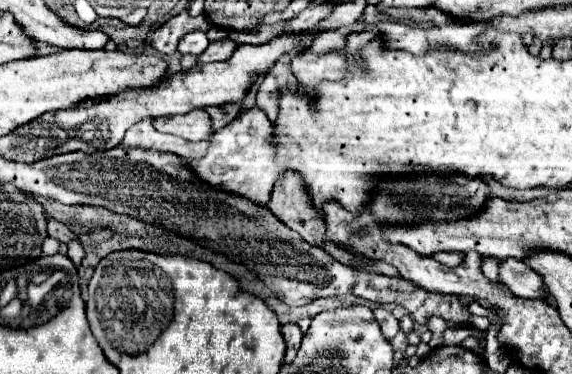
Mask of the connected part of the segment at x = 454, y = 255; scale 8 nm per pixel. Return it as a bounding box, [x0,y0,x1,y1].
[432,252,464,267]

